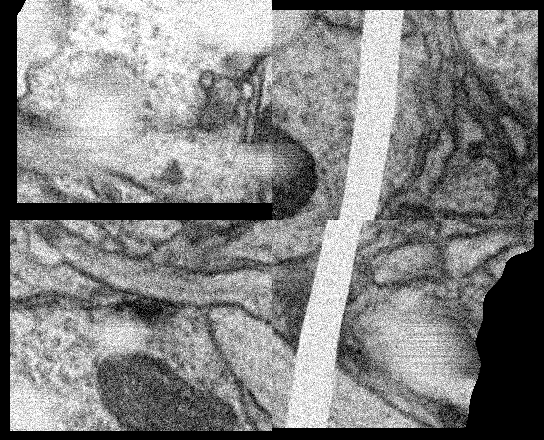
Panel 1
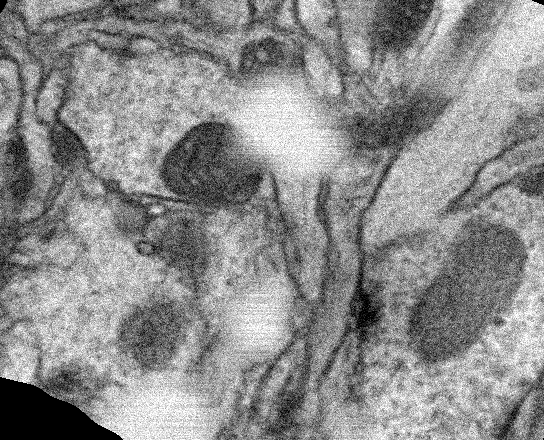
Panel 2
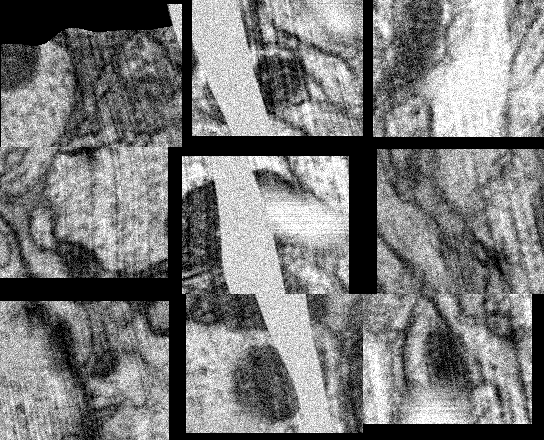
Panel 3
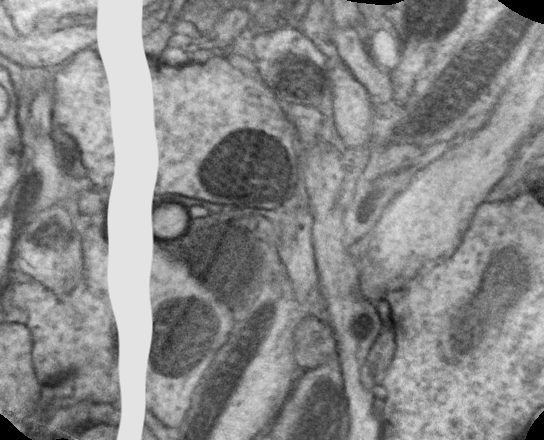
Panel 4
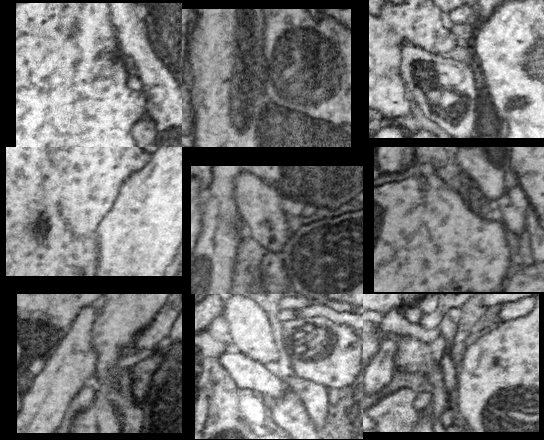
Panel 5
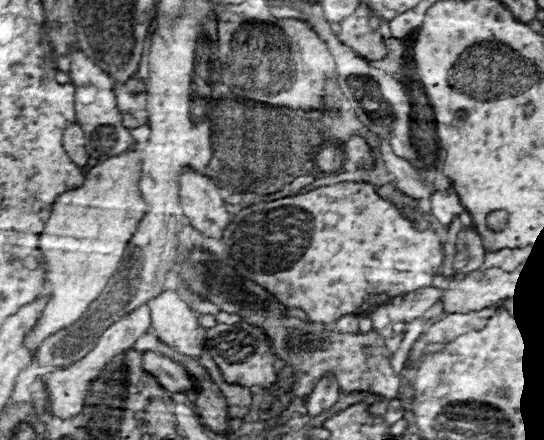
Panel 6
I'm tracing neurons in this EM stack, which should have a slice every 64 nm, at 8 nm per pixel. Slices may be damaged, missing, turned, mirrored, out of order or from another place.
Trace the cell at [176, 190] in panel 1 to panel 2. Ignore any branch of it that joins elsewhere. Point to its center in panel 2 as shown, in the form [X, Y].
[228, 281]

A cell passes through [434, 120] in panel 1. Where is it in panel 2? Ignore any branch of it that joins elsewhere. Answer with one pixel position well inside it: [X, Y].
[139, 46]

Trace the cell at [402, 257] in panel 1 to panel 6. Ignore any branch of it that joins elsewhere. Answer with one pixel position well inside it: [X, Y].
[176, 325]

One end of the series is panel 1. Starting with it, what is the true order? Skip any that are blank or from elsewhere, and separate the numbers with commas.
1, 2, 3, 4, 5, 6

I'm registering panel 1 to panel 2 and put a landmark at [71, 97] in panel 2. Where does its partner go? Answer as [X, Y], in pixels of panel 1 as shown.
[337, 31]

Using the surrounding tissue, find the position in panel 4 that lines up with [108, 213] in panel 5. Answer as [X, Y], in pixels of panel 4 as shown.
[439, 263]

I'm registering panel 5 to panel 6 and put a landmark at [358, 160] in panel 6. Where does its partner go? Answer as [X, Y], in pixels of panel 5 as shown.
[424, 155]

